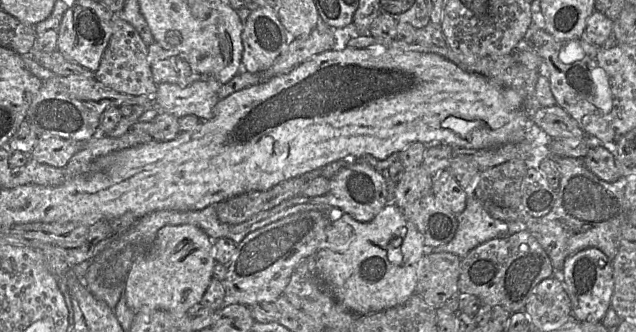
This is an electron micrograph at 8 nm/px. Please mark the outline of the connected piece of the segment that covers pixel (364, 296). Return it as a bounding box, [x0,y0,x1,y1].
[315,204,427,316]

